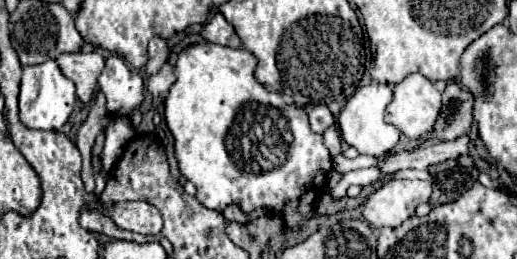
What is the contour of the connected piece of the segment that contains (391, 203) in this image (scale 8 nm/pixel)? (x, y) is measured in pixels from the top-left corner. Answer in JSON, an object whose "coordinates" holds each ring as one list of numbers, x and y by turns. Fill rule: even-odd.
{"coordinates":[[389,180,379,190,375,190,363,204,363,218,373,228,397,228,421,202,429,202,431,182,423,180]]}

